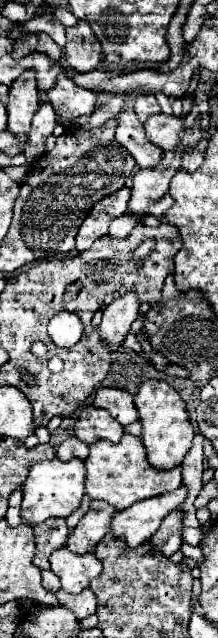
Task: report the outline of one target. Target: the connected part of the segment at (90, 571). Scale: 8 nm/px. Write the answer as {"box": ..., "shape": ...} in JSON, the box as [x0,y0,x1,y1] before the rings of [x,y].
{"box":[50,548,102,594],"shape":[[[60,548],[50,556],[50,570],[60,578],[66,592],[78,594],[102,572],[102,562],[92,552],[78,556],[68,548]]]}

